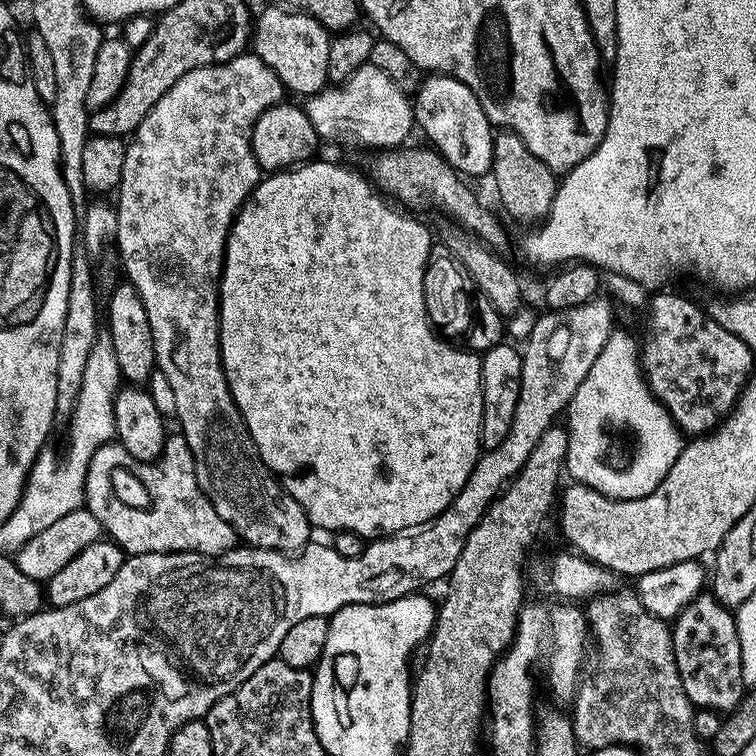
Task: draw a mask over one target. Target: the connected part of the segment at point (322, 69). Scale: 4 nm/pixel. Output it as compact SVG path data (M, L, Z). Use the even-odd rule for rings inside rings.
M264 8L254 20L254 31L250 39L251 51L274 74L278 74L289 93L297 92L301 98L321 92L329 83L328 67L330 66L330 33L306 12L297 12L290 8Z

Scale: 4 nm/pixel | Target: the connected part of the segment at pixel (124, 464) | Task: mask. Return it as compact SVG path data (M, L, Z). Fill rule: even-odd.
M183 434L169 435L162 454L151 464L135 460L118 442L109 442L94 450L94 458L86 470L84 507L98 518L101 529L128 556L151 552L197 552L203 556L219 557L237 547L238 537L230 522L214 510L206 494L198 486L194 454ZM116 468L125 468L140 479L152 499L152 508L131 508L116 493L112 475Z

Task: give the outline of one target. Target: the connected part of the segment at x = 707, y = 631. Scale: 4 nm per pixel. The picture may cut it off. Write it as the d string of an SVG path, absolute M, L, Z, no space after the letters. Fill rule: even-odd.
M711 594L695 596L680 611L671 630L674 658L688 701L697 709L710 708L721 714L733 712L746 695L742 678L742 646L738 642L733 609L718 602Z

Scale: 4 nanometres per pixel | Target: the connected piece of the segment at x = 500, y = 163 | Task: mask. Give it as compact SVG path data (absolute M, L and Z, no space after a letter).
M507 130L495 133L492 141L492 171L490 180L496 183L496 192L500 195L500 204L516 220L532 226L543 221L556 197L558 176L530 150L526 150L526 142L518 138L518 134Z

